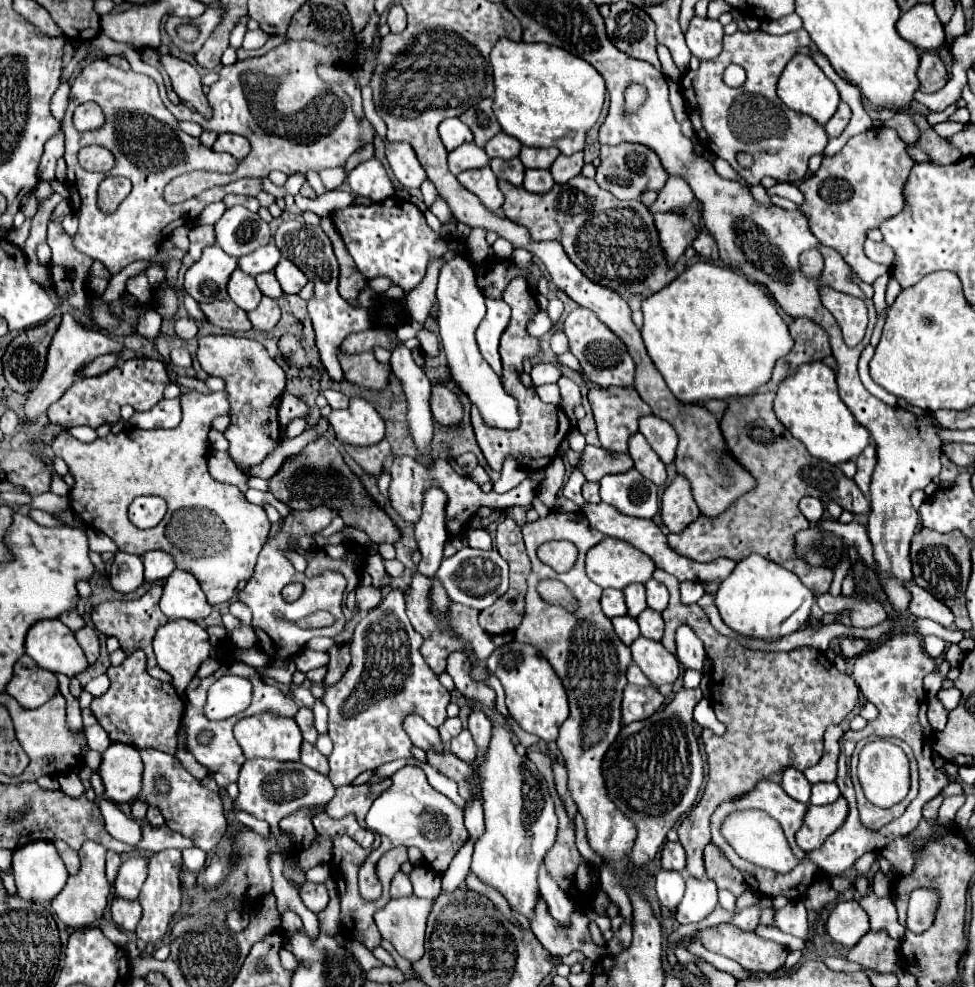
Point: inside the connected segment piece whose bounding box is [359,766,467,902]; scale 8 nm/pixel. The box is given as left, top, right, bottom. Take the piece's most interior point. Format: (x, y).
(411, 813)

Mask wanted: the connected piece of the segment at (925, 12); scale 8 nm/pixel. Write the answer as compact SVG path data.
M915 4L911 10L903 12L897 20L897 32L919 50L933 52L945 44L943 24L939 22L933 6L927 4Z

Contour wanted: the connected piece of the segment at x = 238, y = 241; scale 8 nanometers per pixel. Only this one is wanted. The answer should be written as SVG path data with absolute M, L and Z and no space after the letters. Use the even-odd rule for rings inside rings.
M243 206L227 208L227 212L215 224L215 234L217 246L235 258L251 254L271 238L269 224L263 222L259 214L253 214Z

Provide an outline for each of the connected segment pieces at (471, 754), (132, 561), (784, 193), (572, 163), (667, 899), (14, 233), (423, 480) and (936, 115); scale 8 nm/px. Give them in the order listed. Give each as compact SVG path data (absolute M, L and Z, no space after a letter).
M463 728L461 734L451 740L449 750L451 750L457 758L461 758L461 760L465 760L465 762L475 762L477 744L475 744L475 740L473 740L473 736L471 736L471 732L469 732L467 728Z
M119 552L111 564L109 574L111 588L121 594L135 592L143 584L143 562L141 556Z
M777 182L777 184L769 190L769 194L777 194L777 196L781 196L781 198L787 198L787 200L795 202L797 206L801 206L801 204L803 204L803 192L797 188L797 184Z
M577 152L573 156L559 154L549 172L553 174L553 180L557 184L567 184L571 178L581 174L581 168L583 168L583 152Z
M659 870L655 874L655 890L657 890L657 898L661 902L661 906L665 906L667 910L675 910L677 904L683 898L685 892L685 880L679 872L665 872Z
M31 218L25 220L21 228L9 230L7 236L5 236L5 240L11 242L11 244L15 244L15 246L19 246L19 248L23 248L23 244L25 244L25 240L27 240L27 236L29 236L29 226L31 226Z
M399 456L399 458L393 460L389 474L391 474L391 488L389 488L391 506L409 524L419 522L419 518L421 518L425 492L429 488L441 488L447 494L447 506L445 506L447 520L445 522L447 522L449 534L453 534L453 536L459 536L467 530L467 520L471 520L477 514L479 506L483 506L483 504L505 504L507 508L511 508L511 506L531 506L531 498L535 496L535 486L531 486L531 478L523 480L517 488L513 488L505 494L497 494L497 492L479 494L477 484L471 478L459 476L453 470L453 466L443 458L433 458L429 464L425 464L425 462L419 462L417 458L411 458L411 456Z
M957 102L947 107L943 112L932 112L927 116L927 121L930 126L934 126L935 124L945 122L948 120L948 117L955 112L957 109Z

